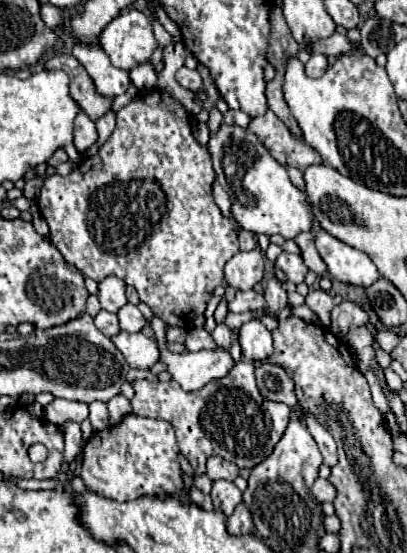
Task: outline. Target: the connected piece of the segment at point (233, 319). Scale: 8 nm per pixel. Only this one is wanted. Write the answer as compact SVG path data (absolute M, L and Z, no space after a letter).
M265 307L258 312L249 311L247 313L242 313L242 314L234 314L234 313L228 312L227 321L225 321L225 323L227 323L229 327L239 327L243 323L246 323L247 321L250 321L252 319L257 319L263 315L268 315Z

